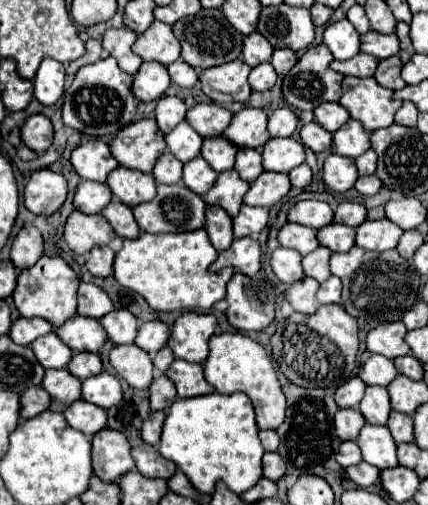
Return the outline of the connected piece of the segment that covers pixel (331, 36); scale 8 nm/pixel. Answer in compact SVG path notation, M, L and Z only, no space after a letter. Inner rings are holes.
M347 19L331 23L323 33L323 45L335 59L351 59L359 53L359 33Z

